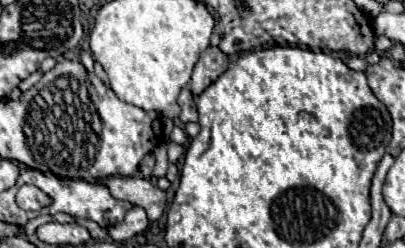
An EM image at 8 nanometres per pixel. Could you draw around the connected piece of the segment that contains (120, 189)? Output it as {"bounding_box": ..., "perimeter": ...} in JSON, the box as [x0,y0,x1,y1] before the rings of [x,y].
{"bounding_box":[97,176,167,222],"perimeter":[[[111,176],[111,178],[99,178],[97,182],[107,186],[113,198],[127,200],[127,202],[131,202],[135,206],[145,208],[145,212],[147,212],[151,222],[159,220],[161,214],[165,212],[165,206],[167,206],[165,192],[161,188],[153,186],[145,178],[135,178],[135,176],[119,178],[119,176]]]}

